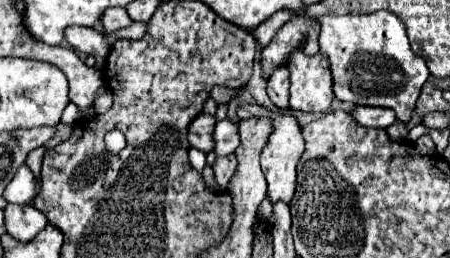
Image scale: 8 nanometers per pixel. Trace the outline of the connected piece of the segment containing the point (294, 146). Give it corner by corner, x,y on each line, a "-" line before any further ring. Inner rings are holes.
243,103
237,109
237,115
241,119
249,119
249,117
269,117
273,131
269,135
267,145
261,151
261,169
265,173
267,179
267,189
269,189
269,199
275,201
291,201
293,193
295,193
295,177
297,177
297,163
299,157
303,155
303,135
301,135
301,125
297,123
297,119
289,113
281,113
281,111
269,111
261,105
251,105
251,103

